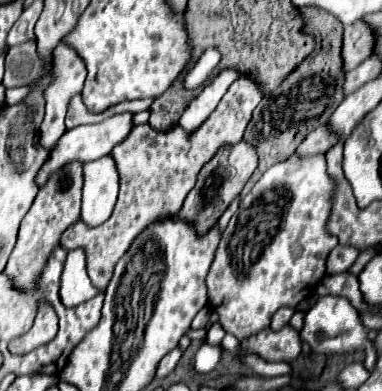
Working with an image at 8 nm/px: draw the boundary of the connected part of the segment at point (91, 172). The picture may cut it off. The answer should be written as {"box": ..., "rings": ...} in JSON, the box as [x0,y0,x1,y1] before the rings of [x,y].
{"box":[82,154,119,226],"rings":[[[110,154],[84,164],[82,220],[88,226],[100,226],[114,210],[119,192],[119,176]]]}

